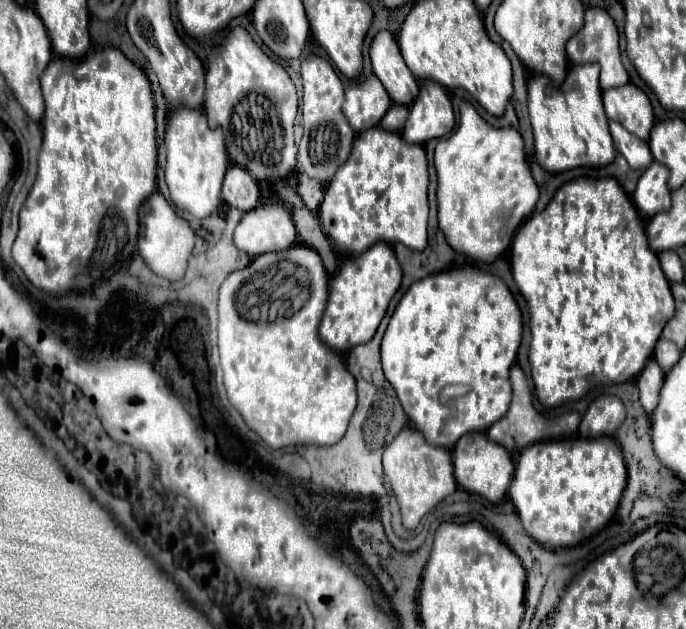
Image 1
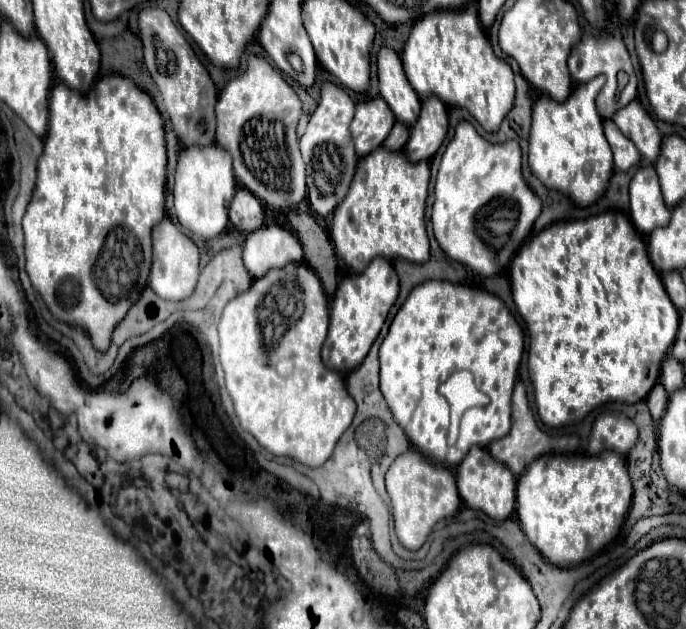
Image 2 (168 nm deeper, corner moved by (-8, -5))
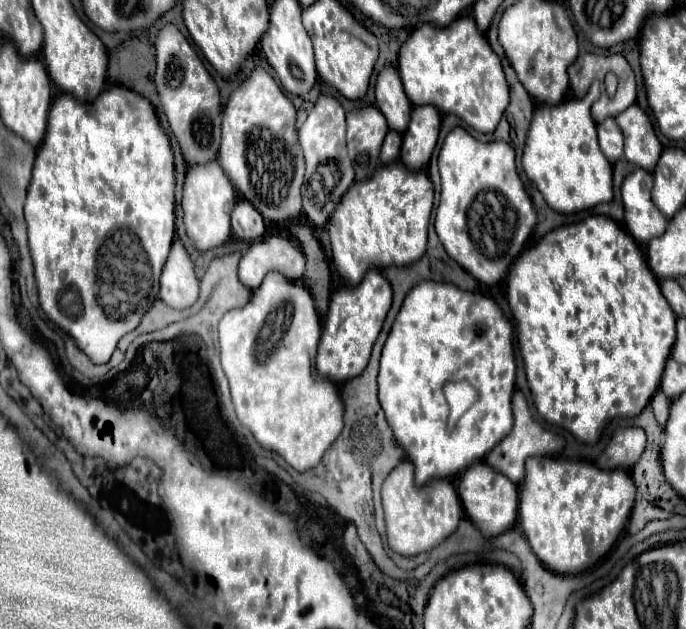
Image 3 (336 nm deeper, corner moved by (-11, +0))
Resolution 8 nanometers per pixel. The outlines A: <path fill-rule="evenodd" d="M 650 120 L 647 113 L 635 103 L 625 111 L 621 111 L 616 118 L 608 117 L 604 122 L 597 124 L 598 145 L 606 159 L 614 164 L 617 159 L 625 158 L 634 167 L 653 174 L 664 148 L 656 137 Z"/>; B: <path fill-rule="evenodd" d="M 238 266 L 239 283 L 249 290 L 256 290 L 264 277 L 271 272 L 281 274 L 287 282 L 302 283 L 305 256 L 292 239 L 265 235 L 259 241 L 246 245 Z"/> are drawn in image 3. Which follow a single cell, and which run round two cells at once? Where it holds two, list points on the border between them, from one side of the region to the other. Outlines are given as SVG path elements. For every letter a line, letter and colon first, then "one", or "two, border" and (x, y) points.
A: two, border (615, 118), (616, 126), (623, 140), (623, 157)
B: one

